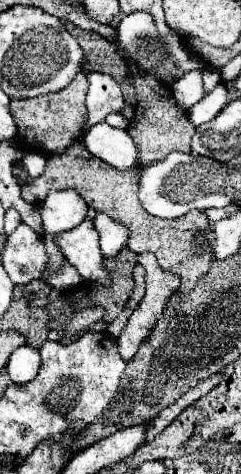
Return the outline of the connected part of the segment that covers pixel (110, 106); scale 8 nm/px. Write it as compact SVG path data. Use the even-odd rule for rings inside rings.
M87 71L89 79L89 91L87 91L87 123L85 129L93 127L99 121L105 121L105 117L113 111L121 111L123 107L123 95L119 83L111 75L91 75Z

